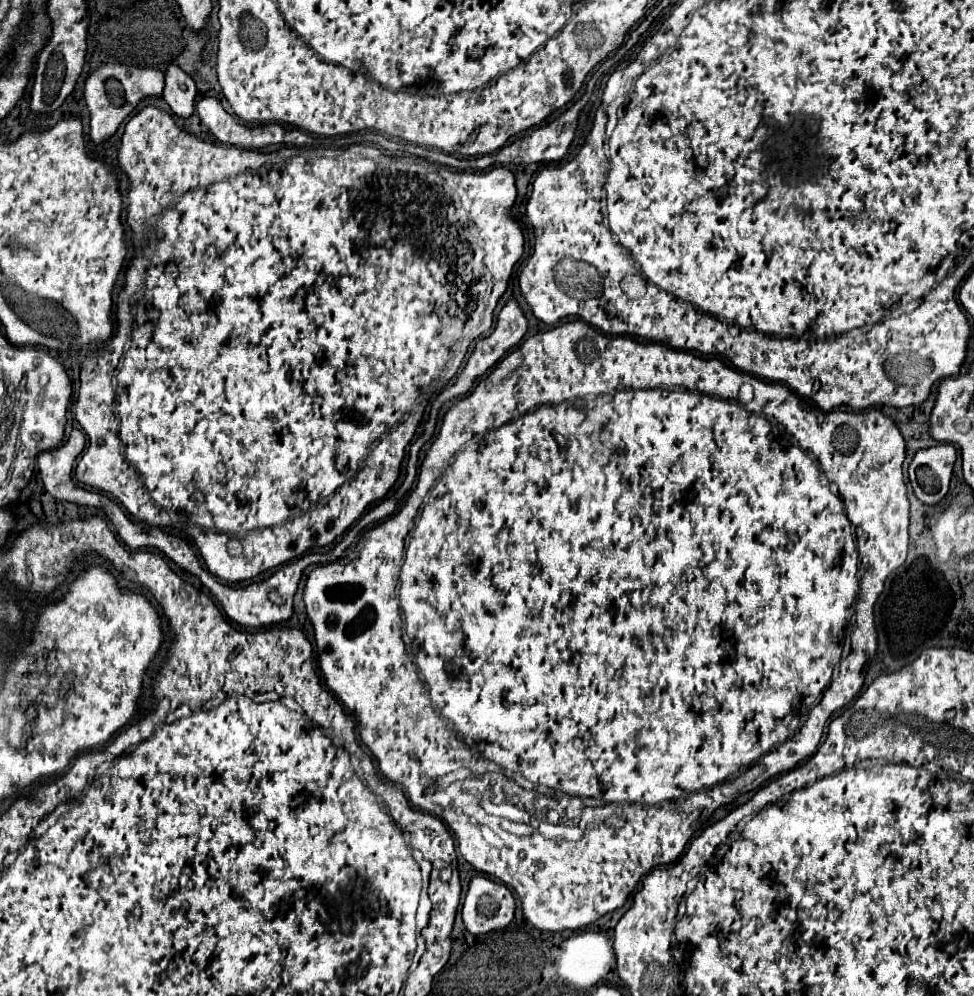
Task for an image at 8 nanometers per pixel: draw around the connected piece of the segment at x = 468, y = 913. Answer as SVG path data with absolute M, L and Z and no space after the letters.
M482 875L470 879L462 905L462 919L472 935L484 935L488 931L508 927L514 917L514 909L514 897L506 885Z

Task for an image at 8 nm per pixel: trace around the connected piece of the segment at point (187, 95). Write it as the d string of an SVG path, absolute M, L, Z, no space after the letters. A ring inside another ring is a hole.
M168 63L164 69L166 85L162 97L170 105L172 113L178 117L190 117L196 101L196 85L188 73L184 73L176 63Z

